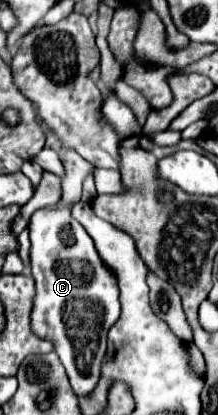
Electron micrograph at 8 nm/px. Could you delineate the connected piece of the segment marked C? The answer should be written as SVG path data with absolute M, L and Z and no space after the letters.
M63 150L61 156L64 162L61 204L39 208L29 220L31 272L37 284L31 326L37 336L55 344L75 394L91 396L101 376L107 332L119 318L119 288L115 274L103 266L87 230L71 216L71 206L75 204L72 201L80 200L82 183L93 170L93 164L74 150Z

